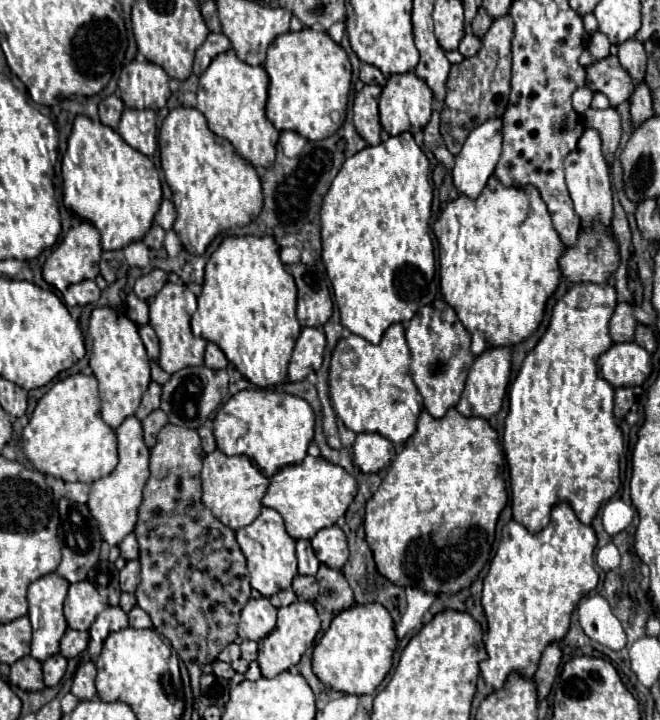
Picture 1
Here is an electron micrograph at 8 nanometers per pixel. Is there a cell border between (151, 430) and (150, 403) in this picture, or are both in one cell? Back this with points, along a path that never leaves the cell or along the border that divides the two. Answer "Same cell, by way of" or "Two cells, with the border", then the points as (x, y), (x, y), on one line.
Two cells, with the border (141, 421), (144, 421), (152, 412), (154, 412), (154, 410), (160, 409)

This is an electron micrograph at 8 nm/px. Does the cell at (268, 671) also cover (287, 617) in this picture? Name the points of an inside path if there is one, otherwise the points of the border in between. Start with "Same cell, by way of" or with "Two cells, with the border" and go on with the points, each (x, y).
Same cell, by way of (270, 669)

